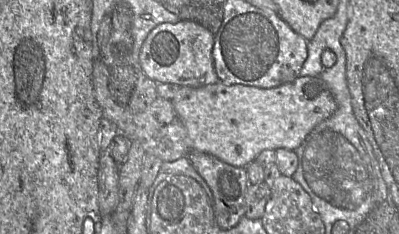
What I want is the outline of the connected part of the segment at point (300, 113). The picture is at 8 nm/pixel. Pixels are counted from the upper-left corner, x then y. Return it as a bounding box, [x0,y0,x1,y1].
[171,76,337,168]

